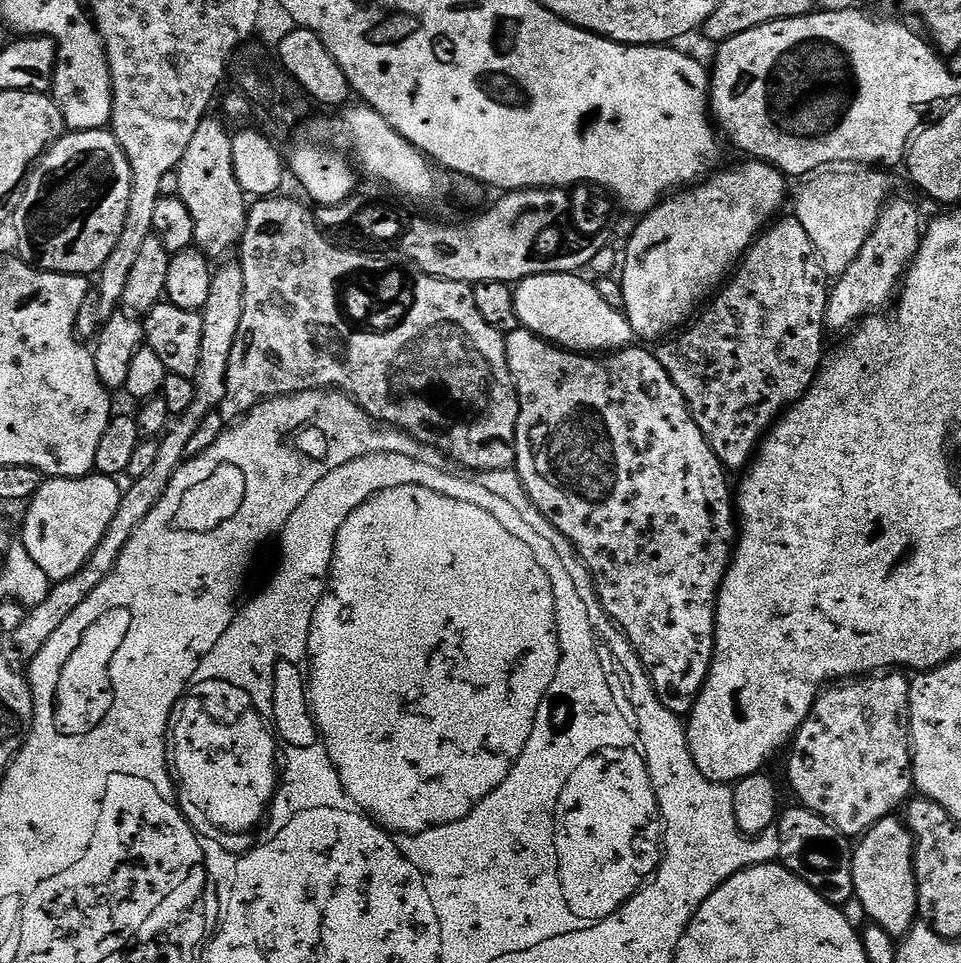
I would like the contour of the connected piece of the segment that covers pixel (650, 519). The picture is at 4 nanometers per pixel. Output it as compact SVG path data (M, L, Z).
M521 327L505 335L504 345L508 369L512 381L516 383L516 393L520 399L514 471L526 490L528 500L573 544L576 555L588 567L596 596L604 608L604 615L631 642L632 649L644 665L652 682L652 689L658 694L662 706L666 706L666 710L670 710L675 716L687 717L696 705L696 698L712 665L712 651L716 649L716 599L724 575L728 572L728 565L732 563L732 553L738 539L734 496L733 493L732 496L728 493L729 473L714 454L714 450L710 450L702 430L698 430L688 403L684 401L684 395L680 393L678 386L674 386L670 374L662 370L658 358L651 351L629 346L597 358L592 354L558 348Z

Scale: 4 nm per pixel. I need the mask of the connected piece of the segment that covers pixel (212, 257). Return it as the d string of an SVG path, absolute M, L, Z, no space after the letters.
M206 118L194 130L194 138L190 146L186 146L186 154L182 154L182 162L178 169L178 190L180 200L186 202L186 210L194 218L195 247L199 248L209 261L220 262L227 252L235 253L241 240L244 239L244 227L248 221L249 201L246 199L242 186L238 186L236 177L236 151L232 145L233 133L220 120Z

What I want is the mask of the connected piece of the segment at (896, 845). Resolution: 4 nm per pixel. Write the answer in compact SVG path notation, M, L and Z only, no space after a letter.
M899 815L882 818L859 837L852 854L855 899L864 907L871 923L880 927L893 938L908 935L917 923L916 871L912 861L912 831Z

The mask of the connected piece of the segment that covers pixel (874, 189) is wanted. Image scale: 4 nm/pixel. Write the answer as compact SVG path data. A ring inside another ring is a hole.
M828 170L813 175L801 190L794 216L806 226L806 234L810 234L828 277L839 278L866 246L892 188L892 180L884 172L887 171Z

